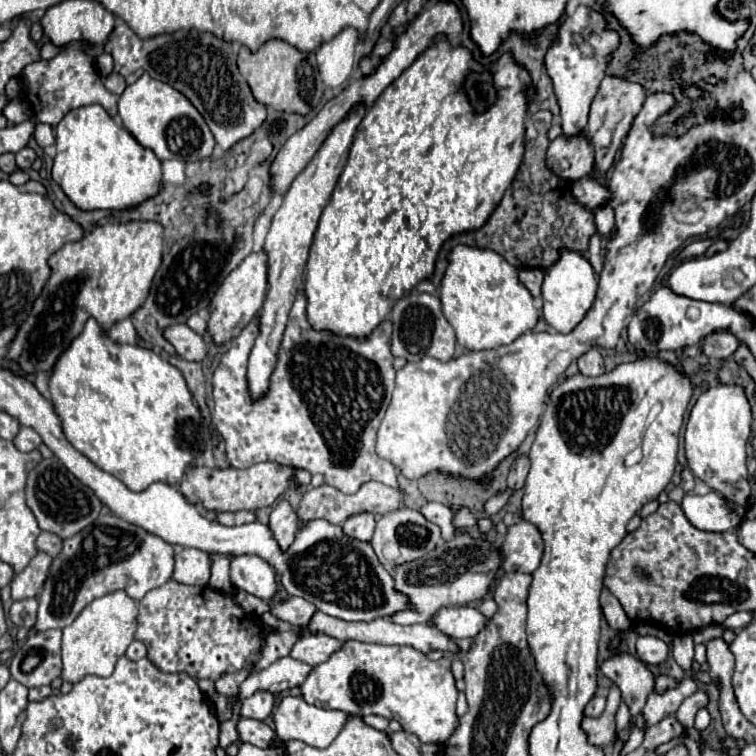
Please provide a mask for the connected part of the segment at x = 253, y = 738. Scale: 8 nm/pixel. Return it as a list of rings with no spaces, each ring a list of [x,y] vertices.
[[[239,717],[237,733],[239,733],[241,741],[257,745],[257,747],[265,747],[265,743],[269,743],[269,739],[273,739],[273,735],[275,735],[275,731],[269,729],[263,721],[245,719],[245,717]]]

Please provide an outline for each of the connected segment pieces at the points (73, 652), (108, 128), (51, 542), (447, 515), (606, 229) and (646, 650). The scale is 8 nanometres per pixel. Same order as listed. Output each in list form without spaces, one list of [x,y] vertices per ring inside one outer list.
[[[125,591],[107,593],[91,601],[79,613],[79,617],[69,627],[63,629],[61,679],[69,683],[77,683],[85,679],[87,675],[109,677],[115,669],[117,659],[125,655],[129,643],[135,639],[135,631],[137,631],[137,603],[129,599]]]
[[[87,105],[73,109],[65,115],[65,119],[57,125],[57,155],[53,163],[53,181],[61,185],[63,193],[71,199],[71,203],[81,211],[95,211],[95,209],[107,209],[107,211],[121,211],[121,209],[133,209],[141,205],[143,201],[155,197],[161,191],[163,185],[163,171],[161,161],[153,155],[153,151],[143,149],[133,135],[129,135],[127,129],[115,125],[115,121],[107,115],[107,111],[101,105]]]
[[[41,533],[39,537],[37,537],[37,551],[43,551],[43,553],[47,553],[47,555],[51,555],[51,557],[55,557],[59,551],[61,551],[61,539],[57,537],[57,535],[53,535],[53,533]]]
[[[427,503],[427,505],[423,505],[419,511],[421,511],[421,515],[423,515],[427,521],[431,521],[431,523],[435,523],[435,525],[441,527],[441,533],[443,533],[445,539],[451,539],[451,537],[455,535],[455,527],[453,527],[453,523],[451,523],[453,513],[451,513],[449,507],[445,507],[445,505],[441,505],[441,503]]]
[[[609,204],[600,206],[594,213],[595,225],[597,225],[597,233],[601,237],[609,237],[615,229],[614,210]]]
[[[645,635],[645,637],[637,639],[637,655],[639,655],[639,659],[643,663],[659,665],[659,663],[663,663],[667,659],[667,653],[669,653],[669,647],[659,637]]]

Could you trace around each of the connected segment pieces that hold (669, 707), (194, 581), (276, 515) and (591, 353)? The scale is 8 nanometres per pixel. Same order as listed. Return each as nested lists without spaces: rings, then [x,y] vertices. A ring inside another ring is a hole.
[[[683,679],[677,687],[667,689],[663,693],[651,691],[647,697],[647,703],[643,707],[643,719],[645,719],[645,729],[659,723],[661,719],[675,715],[677,709],[681,707],[683,699],[693,695],[697,691],[697,685],[687,685],[687,679]]]
[[[175,549],[173,581],[183,585],[207,585],[209,581],[209,555],[201,549]]]
[[[279,501],[269,517],[269,527],[281,551],[287,551],[297,537],[297,515],[287,501]]]
[[[589,349],[587,353],[583,353],[579,359],[577,359],[577,365],[579,365],[579,371],[583,375],[589,375],[589,377],[597,377],[601,373],[605,373],[605,367],[603,367],[603,357],[599,353],[599,349]]]

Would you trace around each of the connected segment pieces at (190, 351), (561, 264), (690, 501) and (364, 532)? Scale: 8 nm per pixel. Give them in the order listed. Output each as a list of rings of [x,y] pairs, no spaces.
[[[185,323],[171,325],[163,331],[163,337],[175,347],[177,355],[185,361],[203,361],[205,357],[205,339],[189,329]]]
[[[563,251],[561,259],[547,269],[545,281],[543,281],[543,315],[545,321],[559,333],[573,331],[587,311],[593,307],[597,293],[597,275],[593,273],[593,267],[583,255],[577,255],[575,251]]]
[[[687,493],[683,503],[685,517],[701,531],[735,531],[741,525],[741,517],[731,509],[731,505],[719,495],[719,493],[707,493],[707,495],[693,495]]]
[[[371,513],[353,515],[353,519],[347,519],[343,523],[345,535],[351,537],[351,539],[357,539],[357,541],[363,541],[363,543],[371,541],[373,529],[375,529],[375,517]]]

